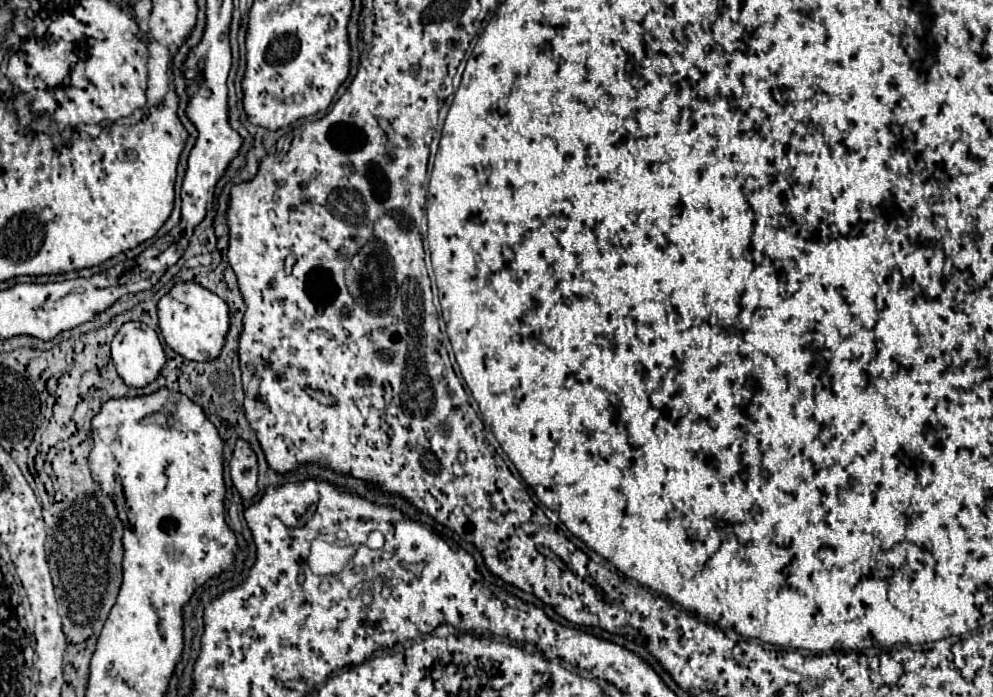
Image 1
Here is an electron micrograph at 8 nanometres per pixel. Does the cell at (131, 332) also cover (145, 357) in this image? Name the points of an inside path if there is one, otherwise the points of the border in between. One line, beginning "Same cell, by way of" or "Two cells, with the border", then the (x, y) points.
Same cell, by way of (138, 360)

